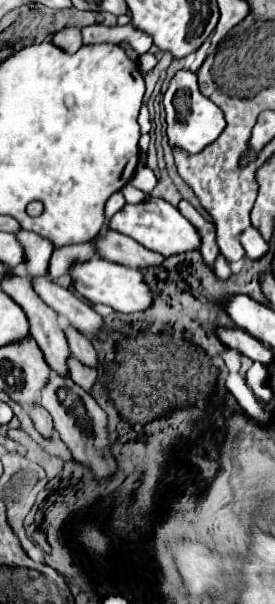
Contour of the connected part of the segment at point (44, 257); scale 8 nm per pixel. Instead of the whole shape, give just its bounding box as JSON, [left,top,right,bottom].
[17,231,53,277]

